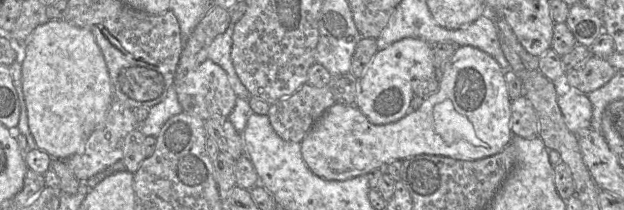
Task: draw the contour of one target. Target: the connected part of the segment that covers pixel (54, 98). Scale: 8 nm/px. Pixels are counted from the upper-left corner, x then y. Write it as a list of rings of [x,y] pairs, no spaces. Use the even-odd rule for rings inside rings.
[[[48,20],[37,26],[26,39],[25,56],[22,62],[22,86],[27,107],[30,131],[37,148],[47,152],[52,159],[67,160],[75,154],[82,153],[90,134],[104,121],[113,101],[112,84],[103,54],[97,45],[92,32],[86,28],[75,26],[65,20]]]

